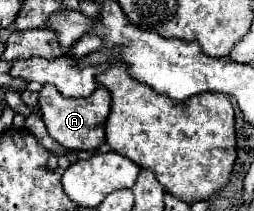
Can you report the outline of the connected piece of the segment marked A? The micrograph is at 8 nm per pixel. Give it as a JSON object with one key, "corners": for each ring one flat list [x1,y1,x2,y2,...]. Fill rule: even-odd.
{"corners":[[44,84,40,90,40,108,42,108,42,120,48,128,48,134,62,144,68,150,96,150,100,144,104,144,104,122,110,112,110,92,106,88,98,86,94,94,88,98,66,98,62,96,52,84],[106,94,108,94,108,106,106,106]]}

